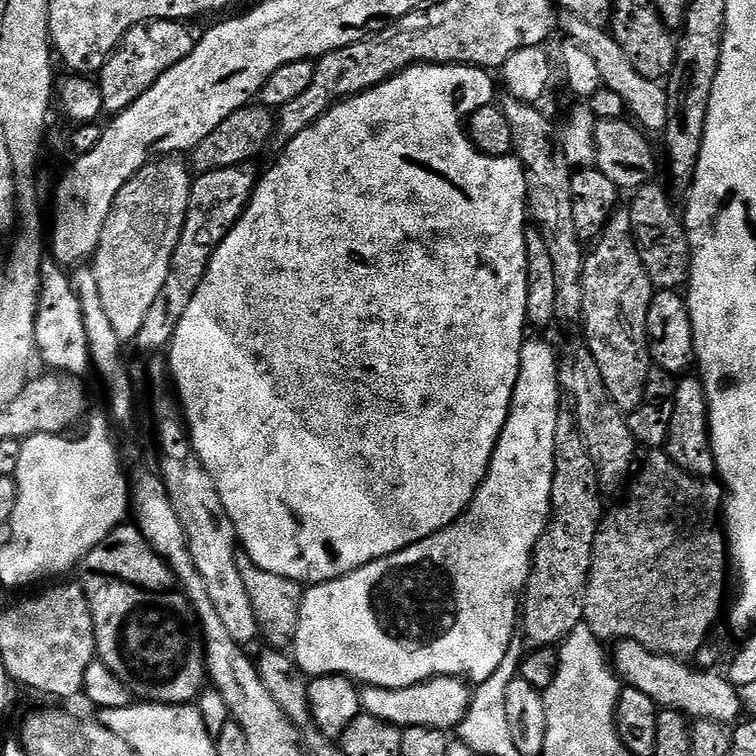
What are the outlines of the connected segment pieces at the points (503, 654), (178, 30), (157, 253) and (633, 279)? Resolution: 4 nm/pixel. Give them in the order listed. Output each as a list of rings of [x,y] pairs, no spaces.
[[[525,339],[518,370],[518,382],[514,386],[514,398],[510,402],[508,411],[508,421],[506,426],[502,426],[502,434],[494,446],[494,454],[490,458],[486,478],[480,483],[480,489],[477,490],[476,497],[470,502],[468,509],[448,528],[444,528],[438,534],[434,534],[398,554],[375,560],[342,578],[313,584],[307,589],[306,632],[308,628],[308,644],[297,643],[294,648],[295,666],[305,677],[347,676],[353,682],[373,688],[405,688],[421,684],[424,680],[432,680],[435,676],[451,676],[479,686],[490,679],[494,670],[498,670],[498,666],[502,666],[502,658],[506,658],[513,651],[512,639],[518,636],[518,605],[522,600],[524,586],[528,583],[528,573],[532,571],[532,553],[535,552],[536,543],[547,529],[552,510],[554,434],[558,434],[558,418],[562,407],[560,395],[562,396],[562,389],[560,387],[558,352],[555,352],[544,340]]]
[[[155,20],[140,24],[124,35],[104,69],[98,73],[105,113],[118,114],[138,102],[138,98],[142,98],[142,94],[146,94],[146,90],[166,74],[166,70],[178,66],[178,62],[190,54],[194,36],[184,28],[187,27],[179,20]]]
[[[153,158],[118,190],[106,226],[102,226],[96,255],[90,260],[98,294],[102,294],[102,307],[122,342],[135,341],[146,313],[166,282],[166,274],[170,274],[170,258],[174,258],[186,222],[194,179],[189,165],[180,160]]]
[[[617,210],[610,222],[600,232],[600,236],[591,245],[584,257],[584,273],[582,274],[582,292],[584,294],[584,336],[586,347],[598,362],[598,374],[602,374],[602,382],[613,402],[620,411],[627,414],[642,403],[645,403],[646,374],[650,367],[648,354],[648,335],[646,334],[646,314],[650,310],[650,302],[654,289],[646,274],[646,266],[636,249],[636,239],[632,233],[632,223],[627,210]]]

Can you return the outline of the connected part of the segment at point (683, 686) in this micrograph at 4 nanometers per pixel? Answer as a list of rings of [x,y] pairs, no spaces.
[[[633,640],[619,641],[615,648],[614,671],[617,677],[627,687],[642,690],[642,694],[647,694],[661,709],[672,709],[688,718],[712,720],[715,724],[725,726],[735,725],[741,719],[740,693],[736,685],[719,671],[697,670],[692,666],[687,668],[683,659],[659,656],[657,652],[646,650],[646,646]]]

